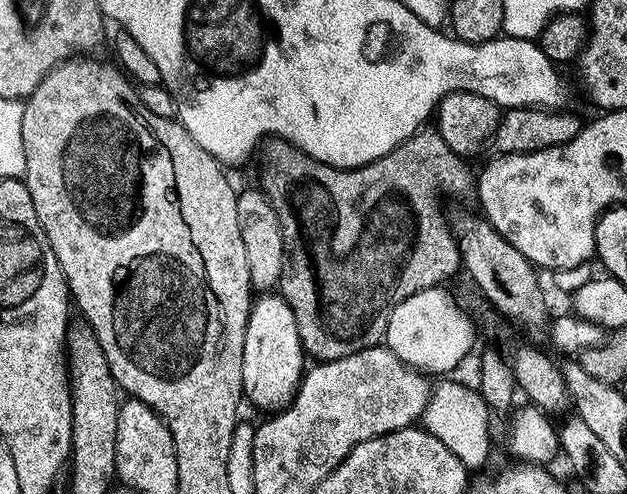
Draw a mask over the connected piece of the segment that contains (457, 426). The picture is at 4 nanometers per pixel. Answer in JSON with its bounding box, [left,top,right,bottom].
[422,379,490,471]

